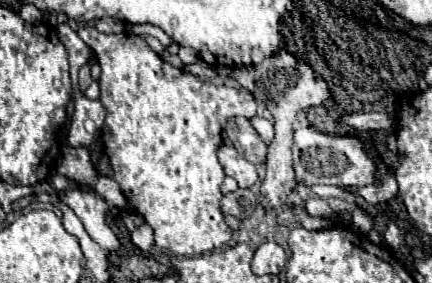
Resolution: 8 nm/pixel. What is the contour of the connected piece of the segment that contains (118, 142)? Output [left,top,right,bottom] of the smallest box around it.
[78,26,256,256]

